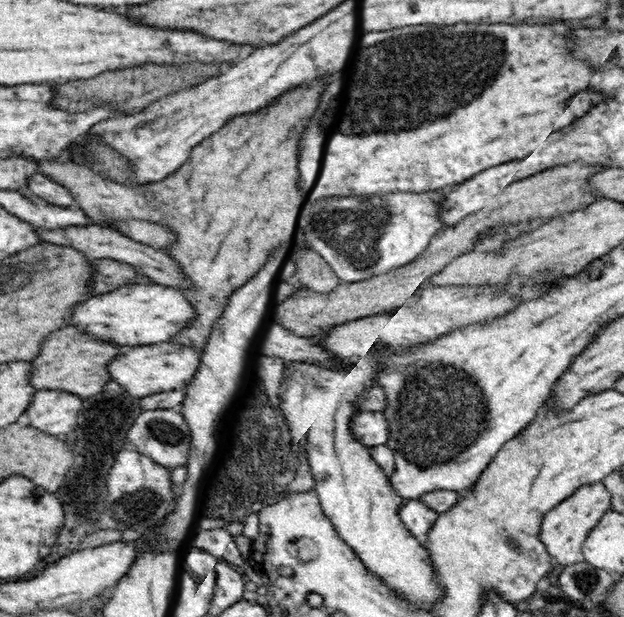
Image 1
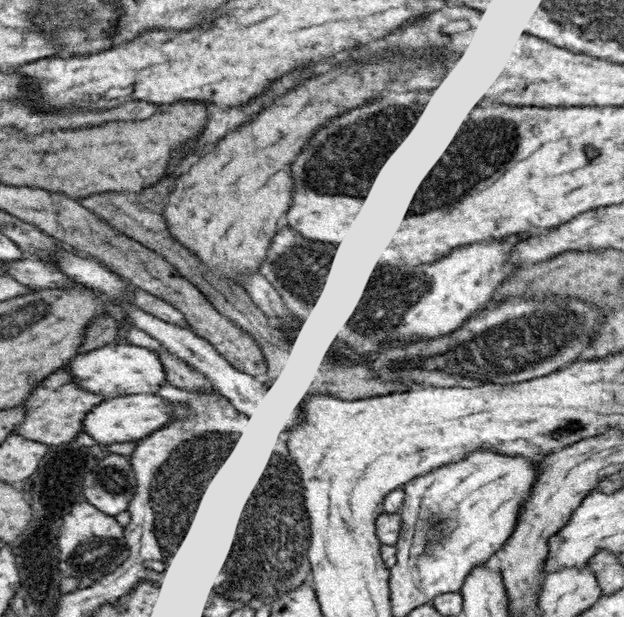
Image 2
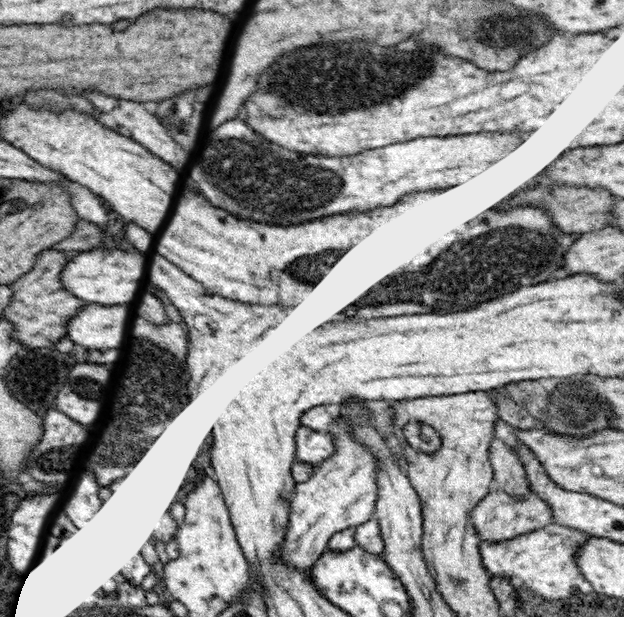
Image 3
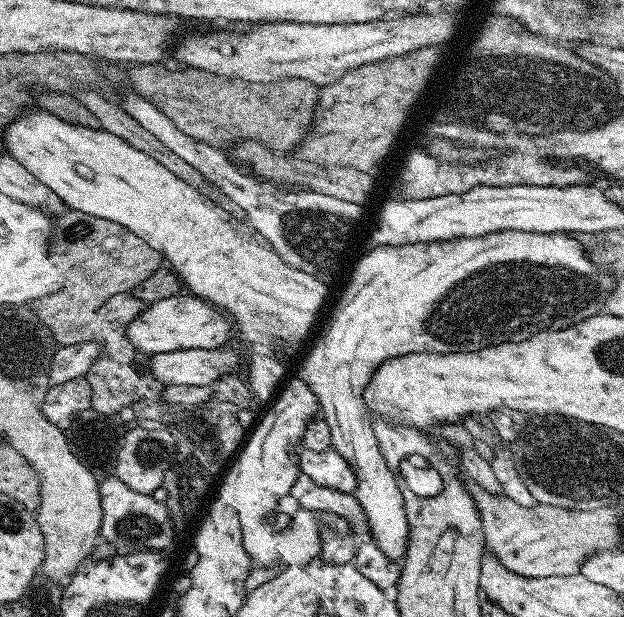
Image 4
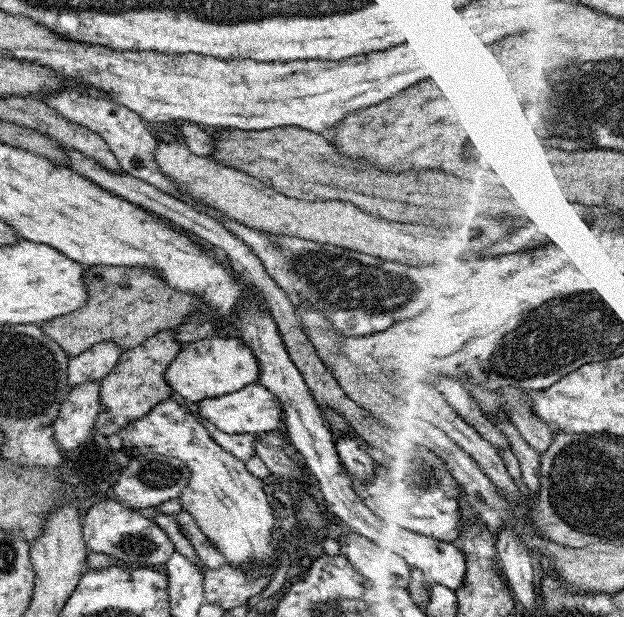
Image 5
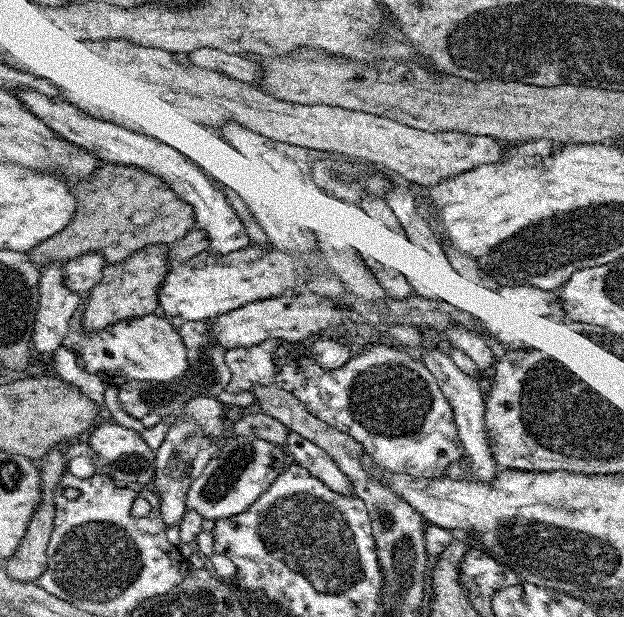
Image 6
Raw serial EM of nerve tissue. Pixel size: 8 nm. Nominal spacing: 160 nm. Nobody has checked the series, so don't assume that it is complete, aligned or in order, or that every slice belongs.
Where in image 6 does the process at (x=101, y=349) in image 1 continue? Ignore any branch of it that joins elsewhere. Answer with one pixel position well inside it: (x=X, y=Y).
(x=128, y=289)

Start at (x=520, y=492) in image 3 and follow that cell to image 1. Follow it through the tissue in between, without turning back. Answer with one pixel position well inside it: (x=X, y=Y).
(x=623, y=501)

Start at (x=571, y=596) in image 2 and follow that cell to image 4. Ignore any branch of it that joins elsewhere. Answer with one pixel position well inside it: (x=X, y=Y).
(x=548, y=542)

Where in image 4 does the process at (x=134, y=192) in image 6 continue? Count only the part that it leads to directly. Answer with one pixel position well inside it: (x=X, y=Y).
(x=80, y=277)

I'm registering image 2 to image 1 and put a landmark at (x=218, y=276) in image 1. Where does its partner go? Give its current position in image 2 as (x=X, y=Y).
(x=176, y=336)

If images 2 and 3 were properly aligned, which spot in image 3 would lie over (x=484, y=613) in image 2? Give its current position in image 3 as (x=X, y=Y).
(x=397, y=551)

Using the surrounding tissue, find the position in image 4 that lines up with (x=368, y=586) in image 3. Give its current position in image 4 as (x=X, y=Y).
(x=355, y=616)

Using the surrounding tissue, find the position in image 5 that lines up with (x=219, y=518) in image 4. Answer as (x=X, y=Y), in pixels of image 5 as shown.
(x=255, y=551)

